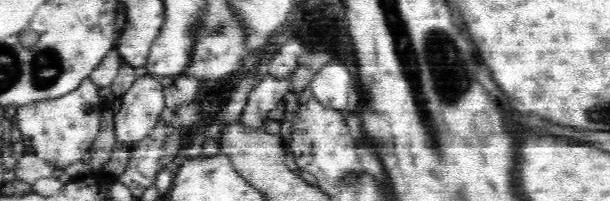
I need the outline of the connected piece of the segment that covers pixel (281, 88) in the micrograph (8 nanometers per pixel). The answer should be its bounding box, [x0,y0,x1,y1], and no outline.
[239,73,294,126]

